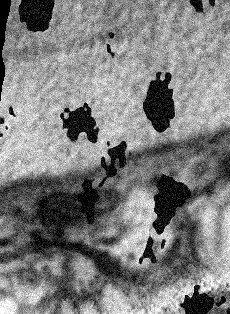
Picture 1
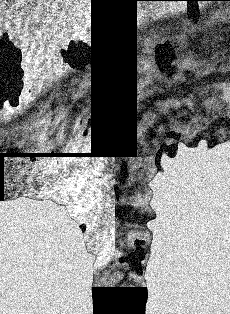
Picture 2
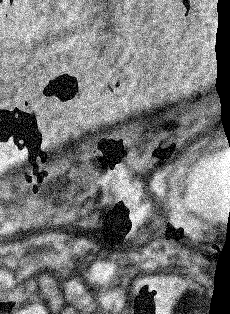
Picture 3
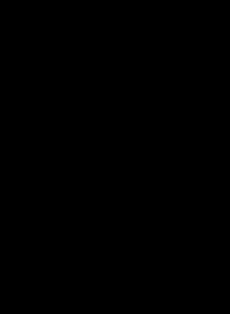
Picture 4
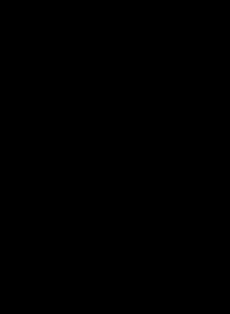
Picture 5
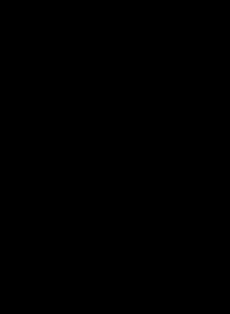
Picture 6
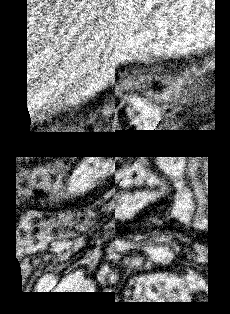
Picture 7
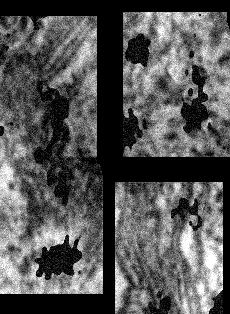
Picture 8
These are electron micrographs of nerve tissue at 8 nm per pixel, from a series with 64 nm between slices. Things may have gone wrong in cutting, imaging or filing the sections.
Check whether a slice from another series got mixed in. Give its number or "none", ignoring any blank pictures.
8

